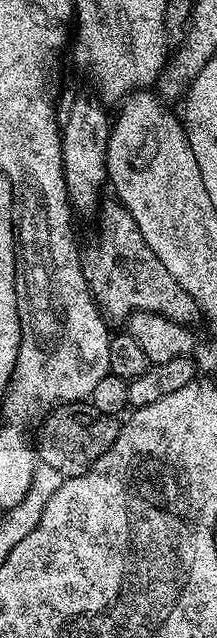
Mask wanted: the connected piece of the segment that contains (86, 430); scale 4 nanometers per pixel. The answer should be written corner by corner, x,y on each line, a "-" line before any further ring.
90,403
59,405
43,418
37,429
37,457
42,464
53,467
62,477
85,475
113,447
119,434
121,421
118,416
97,411

